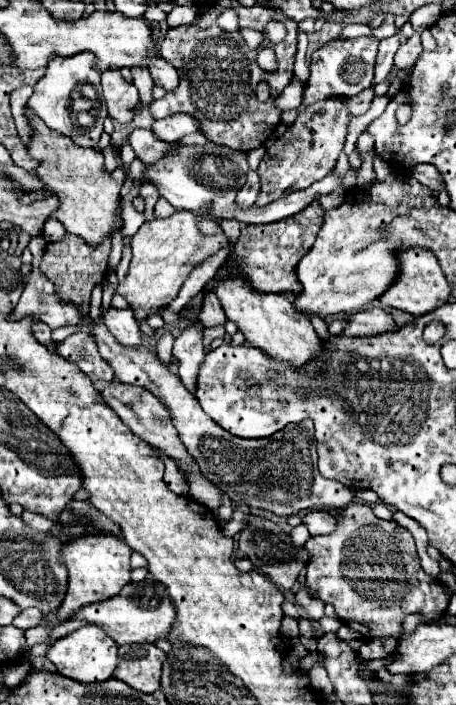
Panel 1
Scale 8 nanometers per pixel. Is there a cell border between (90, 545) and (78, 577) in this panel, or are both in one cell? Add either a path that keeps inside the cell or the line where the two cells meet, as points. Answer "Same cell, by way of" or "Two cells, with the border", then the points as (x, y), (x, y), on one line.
Same cell, by way of (79, 558)

